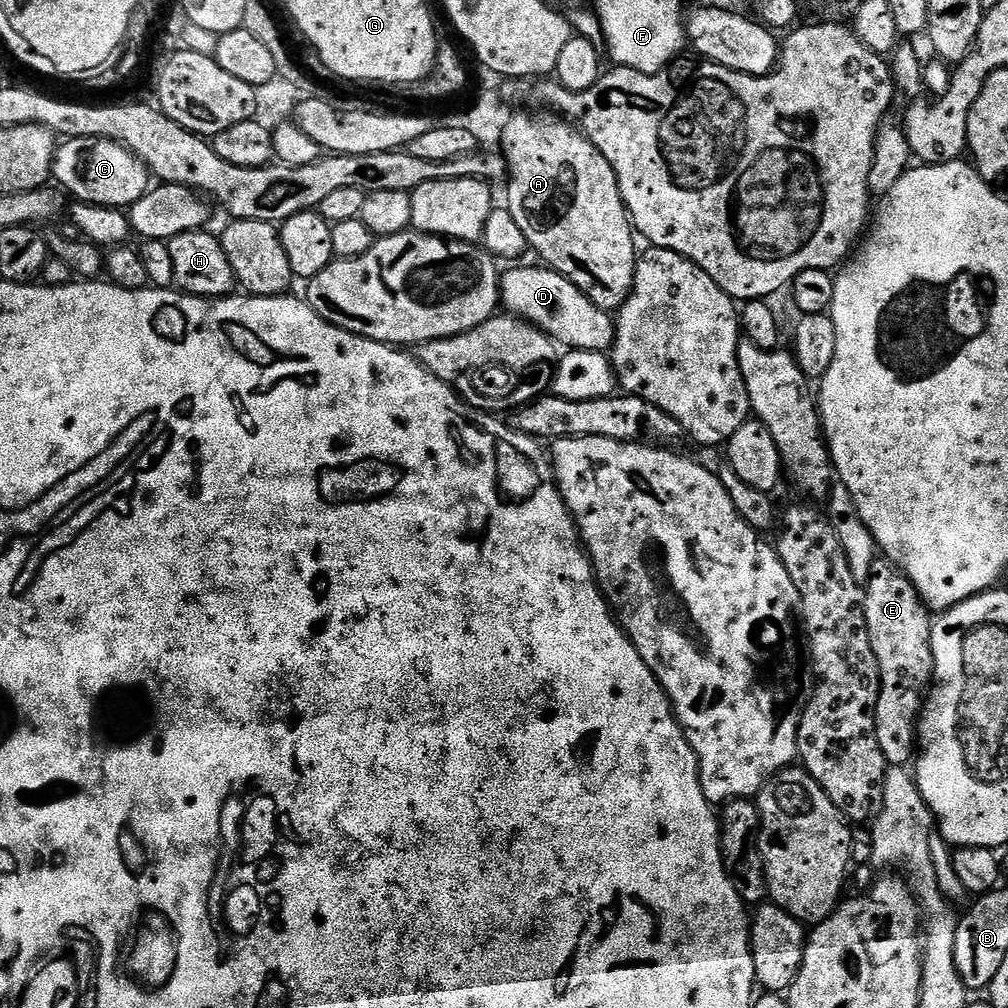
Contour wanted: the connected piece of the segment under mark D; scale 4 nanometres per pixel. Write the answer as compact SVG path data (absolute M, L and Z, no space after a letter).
M512 266L509 272L505 271L500 278L500 304L503 305L511 315L519 316L521 320L526 320L528 323L533 324L534 327L540 328L547 334L549 338L555 340L557 345L563 346L568 350L575 350L577 352L603 352L607 353L616 340L616 325L615 319L609 314L600 309L594 302L590 302L590 298L586 298L582 293L578 290L578 286L574 286L570 281L565 278L562 274L558 274L557 272L552 271L551 268L547 266L539 266L540 268L516 268L520 266Z

